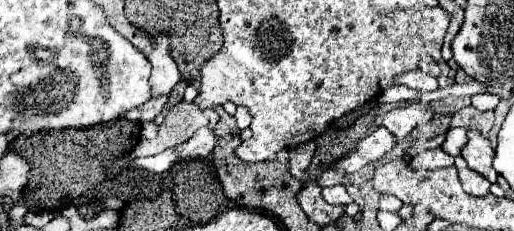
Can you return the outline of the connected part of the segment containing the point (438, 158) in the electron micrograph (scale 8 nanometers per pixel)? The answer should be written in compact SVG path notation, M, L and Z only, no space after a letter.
M438 149L424 151L424 169L442 169L448 165L454 165L454 157L448 155L446 151L438 151Z

